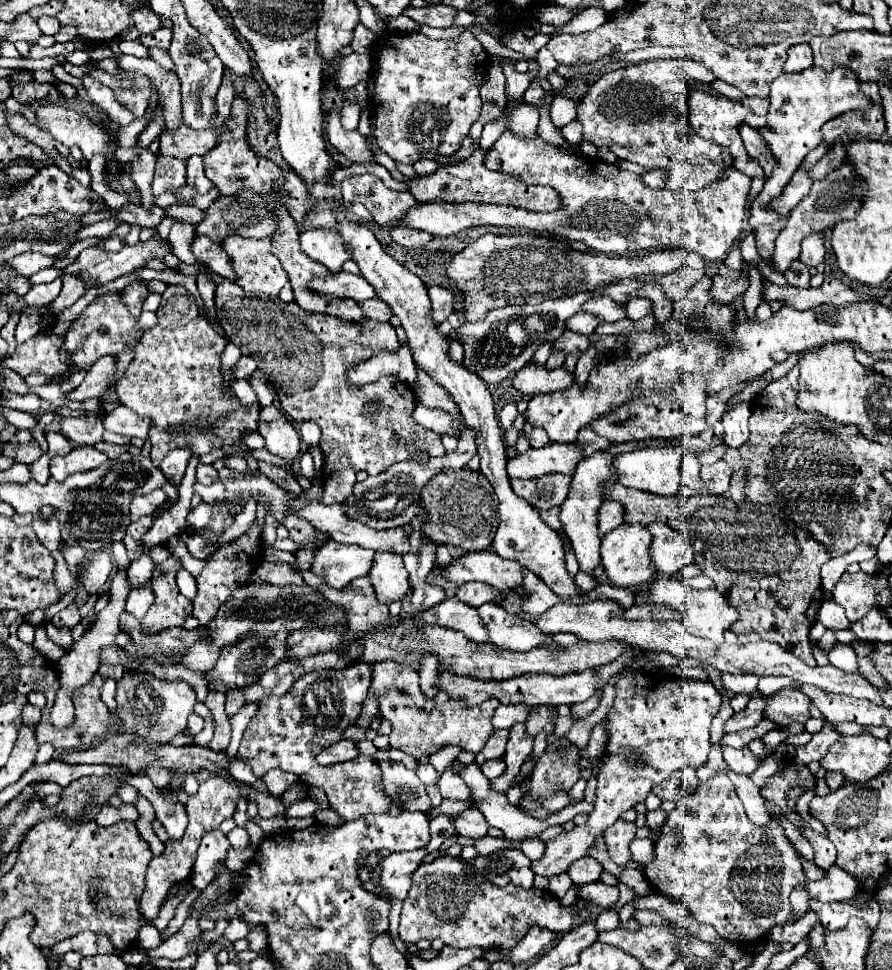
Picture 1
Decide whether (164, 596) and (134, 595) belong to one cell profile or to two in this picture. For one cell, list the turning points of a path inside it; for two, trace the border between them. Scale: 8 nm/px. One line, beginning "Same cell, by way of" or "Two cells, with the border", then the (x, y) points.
Two cells, with the border (140, 619), (144, 618), (144, 615), (147, 614), (149, 608), (151, 608), (152, 603), (154, 602), (154, 596), (152, 593), (150, 583)

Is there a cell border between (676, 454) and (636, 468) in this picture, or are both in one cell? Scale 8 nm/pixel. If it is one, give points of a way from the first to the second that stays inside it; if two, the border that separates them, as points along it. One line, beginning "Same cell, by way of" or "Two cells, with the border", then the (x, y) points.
Same cell, by way of (654, 459)

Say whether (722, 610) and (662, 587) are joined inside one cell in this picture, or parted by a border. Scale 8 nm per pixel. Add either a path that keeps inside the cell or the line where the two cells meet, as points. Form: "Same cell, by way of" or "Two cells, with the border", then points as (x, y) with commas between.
Same cell, by way of (689, 595)

